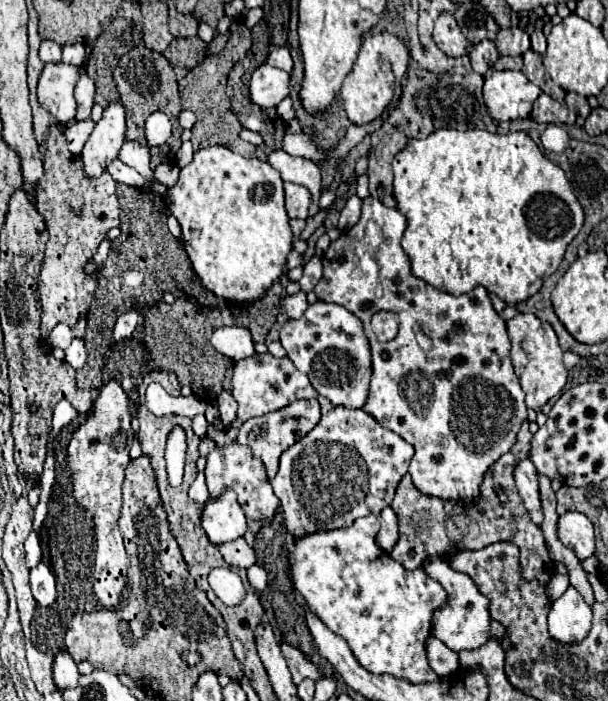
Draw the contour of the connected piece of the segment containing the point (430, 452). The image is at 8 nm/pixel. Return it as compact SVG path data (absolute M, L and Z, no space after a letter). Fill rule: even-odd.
M374 197L364 199L360 221L352 229L342 231L324 253L324 275L316 283L314 293L318 295L318 301L338 303L362 321L372 353L370 389L362 411L372 415L382 427L398 433L416 449L410 463L414 487L428 497L456 501L458 505L468 507L480 497L484 473L512 449L522 423L528 419L524 391L514 375L506 321L494 311L488 291L478 285L476 289L454 297L414 277L410 273L410 259L400 247L404 229L406 217L398 213L398 209L388 209ZM378 309L390 309L400 315L400 333L388 343L380 343L370 329L370 315ZM414 325L420 325L420 329L432 337L434 347L428 353L418 347Z

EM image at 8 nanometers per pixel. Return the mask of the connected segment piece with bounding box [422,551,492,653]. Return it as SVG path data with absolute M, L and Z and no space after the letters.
M454 551L446 553L444 557L436 555L436 557L428 557L428 561L424 561L422 569L424 573L428 573L428 577L436 579L448 593L448 601L436 609L436 613L432 615L432 635L438 637L448 649L460 653L460 651L472 651L482 647L488 639L490 639L490 601L486 595L480 593L478 585L472 581L472 577L468 577L466 573L458 573L450 567L450 561L454 559Z

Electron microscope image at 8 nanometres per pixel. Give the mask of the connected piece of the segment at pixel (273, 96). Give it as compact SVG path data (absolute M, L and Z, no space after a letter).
M262 63L250 77L250 99L268 109L276 107L290 93L290 75L268 63Z

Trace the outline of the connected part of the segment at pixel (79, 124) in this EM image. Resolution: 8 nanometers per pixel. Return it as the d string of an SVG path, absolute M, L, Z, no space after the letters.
M88 117L88 119L84 119L84 121L74 121L74 125L70 125L70 127L64 131L64 135L68 137L68 149L70 149L72 155L78 157L78 155L82 153L82 147L84 147L84 143L86 143L92 127L94 127L94 121Z

